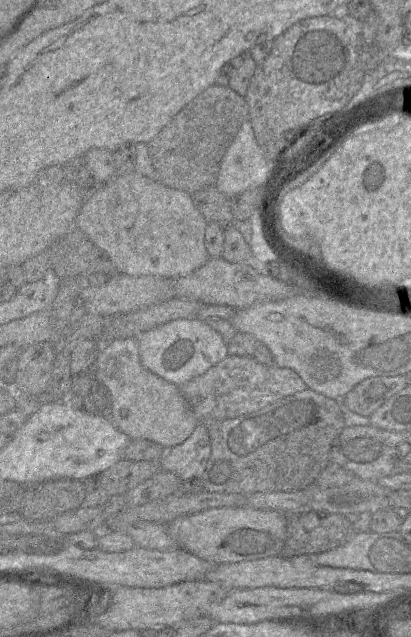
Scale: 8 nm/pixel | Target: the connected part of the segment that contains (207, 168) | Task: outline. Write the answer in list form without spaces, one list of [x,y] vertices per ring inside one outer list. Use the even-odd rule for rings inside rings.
[[[212,85],[207,88],[147,144],[158,181],[188,194],[215,185],[225,153],[245,120],[249,119],[244,97],[228,86]]]

